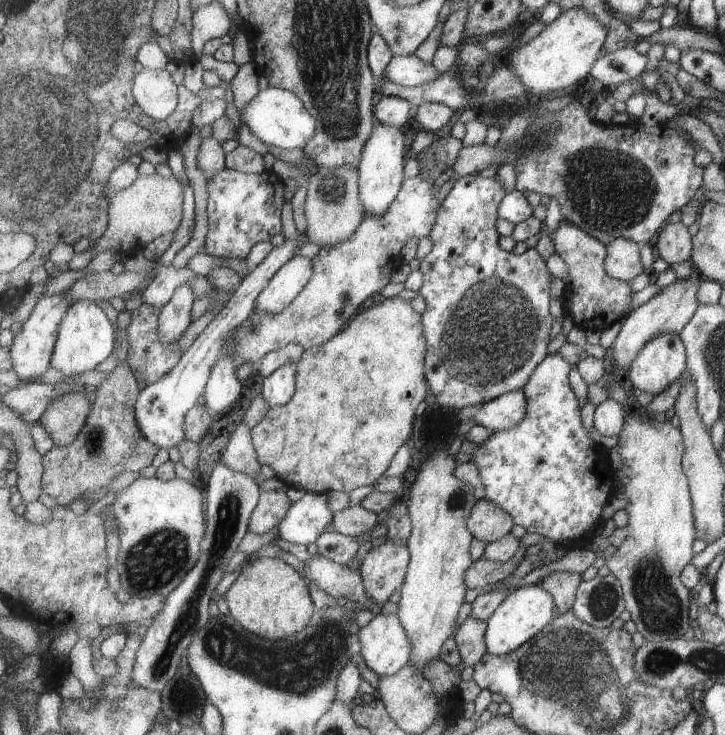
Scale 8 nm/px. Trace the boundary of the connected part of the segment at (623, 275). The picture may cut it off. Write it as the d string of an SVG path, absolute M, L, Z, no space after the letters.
M623 237L608 244L605 268L613 278L631 282L639 274L647 272L641 264L641 246Z

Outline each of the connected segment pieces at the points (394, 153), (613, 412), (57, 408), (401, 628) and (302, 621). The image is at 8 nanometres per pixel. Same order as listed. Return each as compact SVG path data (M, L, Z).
M377 121L371 138L365 144L361 164L358 166L361 199L367 214L381 216L389 212L390 206L395 202L406 180L405 163L409 155L409 144L405 143L405 134L395 126L387 126Z
M607 399L596 406L593 426L602 436L618 436L625 426L628 406L617 400Z
M90 391L65 394L53 400L40 418L57 446L71 446L80 437L92 412Z
M398 613L378 614L361 627L362 656L378 676L393 676L412 661L413 644Z
M262 557L244 564L224 598L229 614L261 638L281 641L301 632L312 621L315 610L307 579L279 557Z

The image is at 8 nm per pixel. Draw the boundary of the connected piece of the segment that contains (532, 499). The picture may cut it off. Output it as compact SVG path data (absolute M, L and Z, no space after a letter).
M561 352L549 354L524 388L529 400L529 416L513 430L497 431L489 442L472 452L472 461L479 466L481 480L485 482L485 498L512 514L514 522L527 532L542 534L557 546L591 542L595 530L604 524L603 508L617 490L615 471L609 466L603 448L591 438L581 420L581 404L569 384L573 368L575 365L565 360Z

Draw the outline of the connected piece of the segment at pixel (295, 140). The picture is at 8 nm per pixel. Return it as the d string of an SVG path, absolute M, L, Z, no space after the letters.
M268 86L265 90L260 90L247 104L247 108L243 108L239 113L241 122L247 124L257 138L277 148L299 148L304 151L317 132L317 119L309 112L300 96L280 87Z

